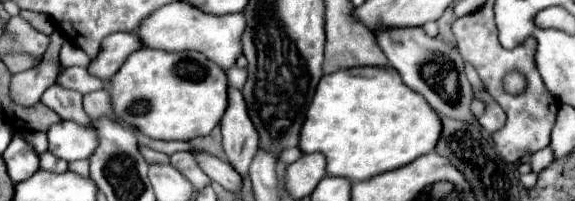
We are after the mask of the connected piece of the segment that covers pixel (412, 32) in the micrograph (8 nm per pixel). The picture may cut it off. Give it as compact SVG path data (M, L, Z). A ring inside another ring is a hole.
M422 27L380 29L380 31L376 31L374 35L376 35L376 39L378 39L378 43L380 43L382 51L384 51L384 55L388 57L390 65L400 73L402 81L404 81L412 91L420 93L420 95L430 103L430 107L432 107L436 113L446 115L446 117L452 117L452 119L462 119L462 121L474 119L474 113L470 111L470 103L472 103L472 99L474 99L474 97L472 97L472 87L470 87L470 83L468 83L468 79L466 79L464 61L462 61L462 57L460 57L460 53L458 53L456 47L450 47L448 43L438 41L436 37L428 37ZM454 73L456 73L456 93L448 95L448 93L446 93L446 83L450 83L450 79L454 79Z

